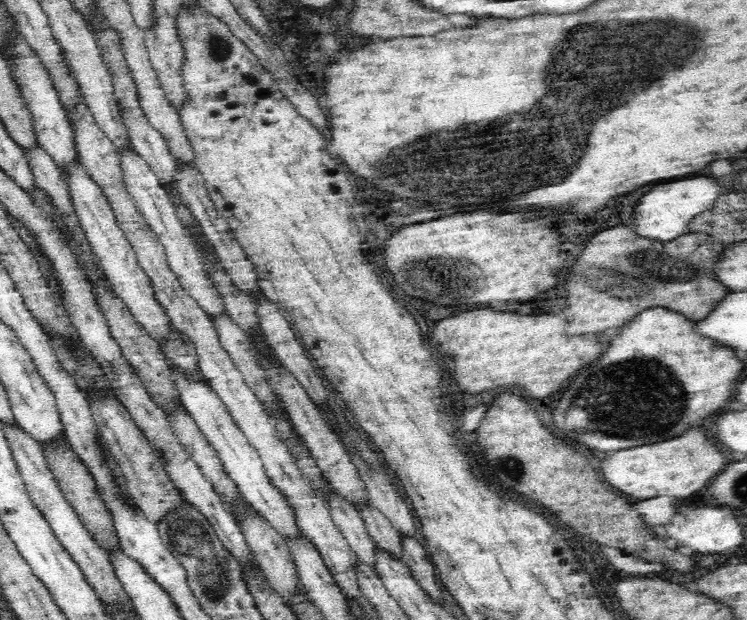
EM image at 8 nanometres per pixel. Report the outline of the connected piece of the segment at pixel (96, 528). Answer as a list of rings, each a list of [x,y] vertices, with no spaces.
[[[59,431],[58,434],[51,435],[50,438],[42,440],[42,453],[46,460],[48,471],[52,473],[62,497],[76,513],[76,517],[80,519],[80,523],[90,534],[90,537],[96,541],[100,549],[109,556],[112,562],[117,561],[117,558],[122,554],[121,538],[118,536],[117,527],[114,522],[114,515],[103,501],[101,493],[97,489],[95,476],[88,469],[88,465],[82,461],[82,457],[72,445],[69,438]]]

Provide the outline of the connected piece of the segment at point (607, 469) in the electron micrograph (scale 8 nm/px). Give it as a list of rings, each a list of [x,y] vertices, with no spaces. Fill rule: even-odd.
[[[688,430],[678,438],[670,438],[668,442],[634,446],[626,450],[616,450],[608,458],[604,458],[598,466],[602,480],[614,488],[618,494],[634,500],[650,500],[656,496],[670,498],[688,498],[722,470],[724,454],[712,444],[708,448],[706,434],[702,430]]]

